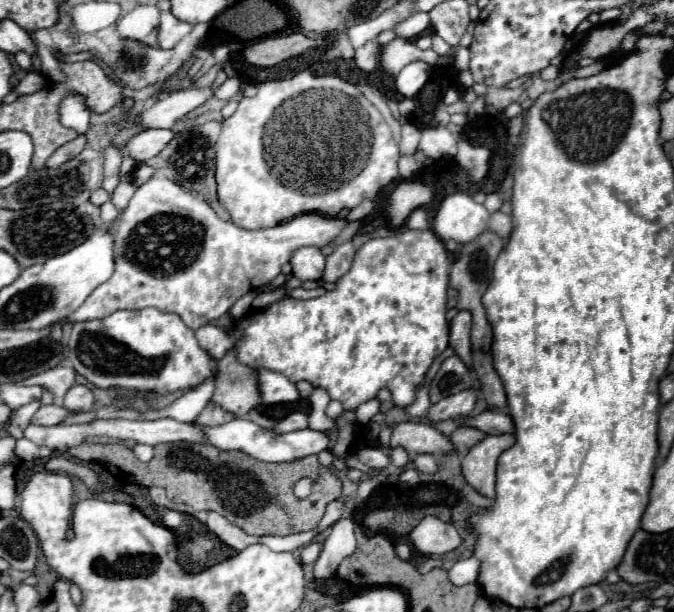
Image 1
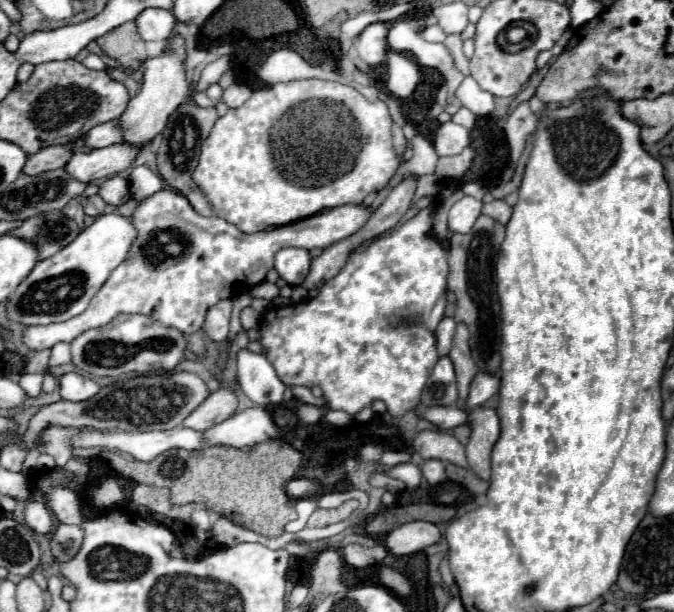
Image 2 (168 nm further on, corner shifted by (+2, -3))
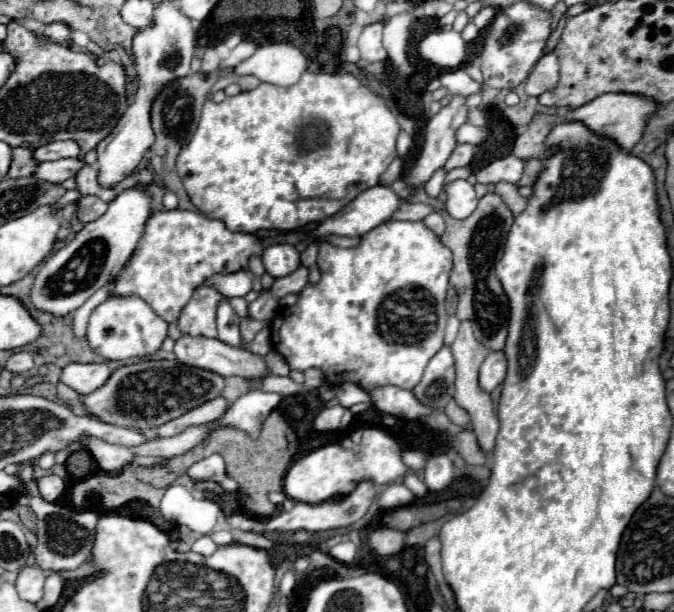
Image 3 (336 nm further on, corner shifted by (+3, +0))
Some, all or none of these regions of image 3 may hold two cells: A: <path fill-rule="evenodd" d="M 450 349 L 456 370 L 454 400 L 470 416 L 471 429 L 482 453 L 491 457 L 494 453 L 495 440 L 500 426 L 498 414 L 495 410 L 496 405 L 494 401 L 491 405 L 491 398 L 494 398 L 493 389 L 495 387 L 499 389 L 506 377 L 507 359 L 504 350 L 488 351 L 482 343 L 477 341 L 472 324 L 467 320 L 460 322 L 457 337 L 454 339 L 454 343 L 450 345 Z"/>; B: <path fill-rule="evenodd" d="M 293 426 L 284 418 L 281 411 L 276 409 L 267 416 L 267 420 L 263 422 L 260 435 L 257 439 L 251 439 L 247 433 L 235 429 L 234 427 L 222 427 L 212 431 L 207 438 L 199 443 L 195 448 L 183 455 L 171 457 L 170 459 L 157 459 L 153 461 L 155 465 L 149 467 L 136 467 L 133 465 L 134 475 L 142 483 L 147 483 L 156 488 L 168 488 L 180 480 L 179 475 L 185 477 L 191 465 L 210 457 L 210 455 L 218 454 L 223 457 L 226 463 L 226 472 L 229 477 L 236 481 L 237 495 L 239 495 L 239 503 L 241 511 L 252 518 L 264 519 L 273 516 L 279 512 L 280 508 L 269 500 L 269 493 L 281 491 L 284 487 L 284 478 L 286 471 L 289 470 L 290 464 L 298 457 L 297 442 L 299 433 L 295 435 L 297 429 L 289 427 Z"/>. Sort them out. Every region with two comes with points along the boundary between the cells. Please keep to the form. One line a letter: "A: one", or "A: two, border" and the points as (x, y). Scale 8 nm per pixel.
A: two, border (489, 351), (478, 369), (477, 383), (483, 391), (492, 395)
B: one

